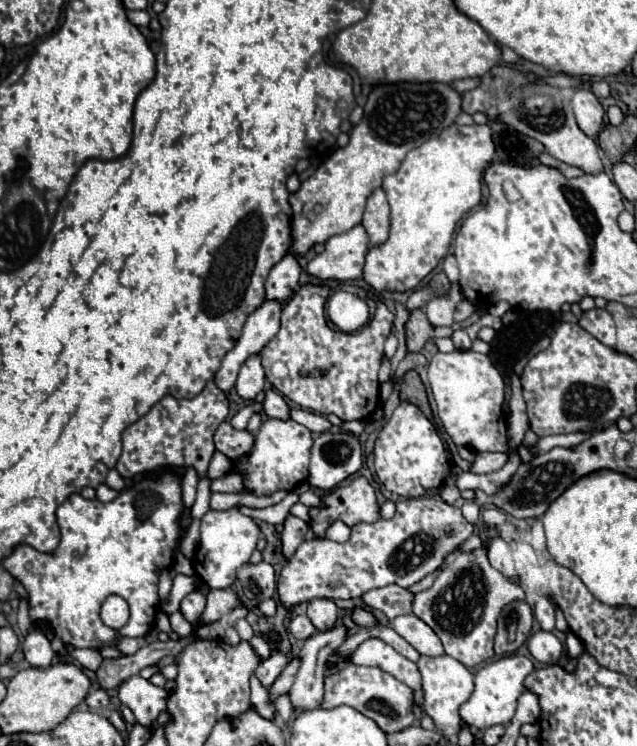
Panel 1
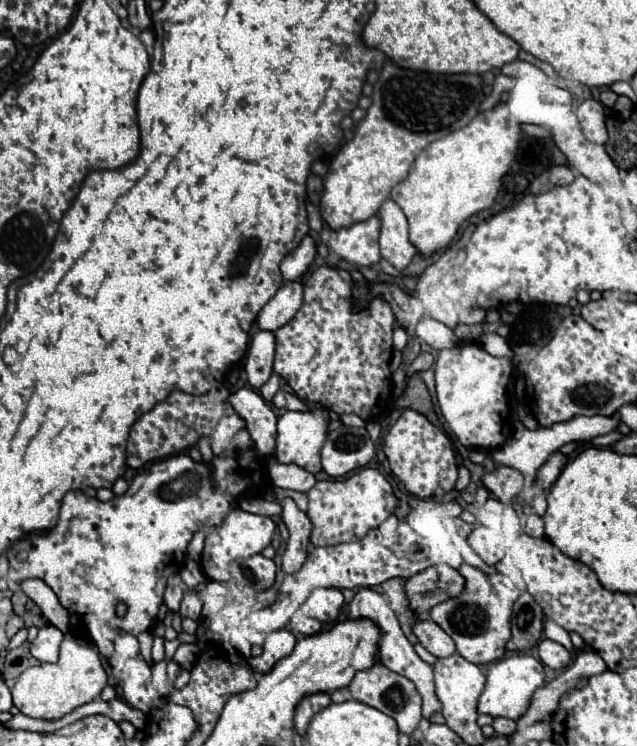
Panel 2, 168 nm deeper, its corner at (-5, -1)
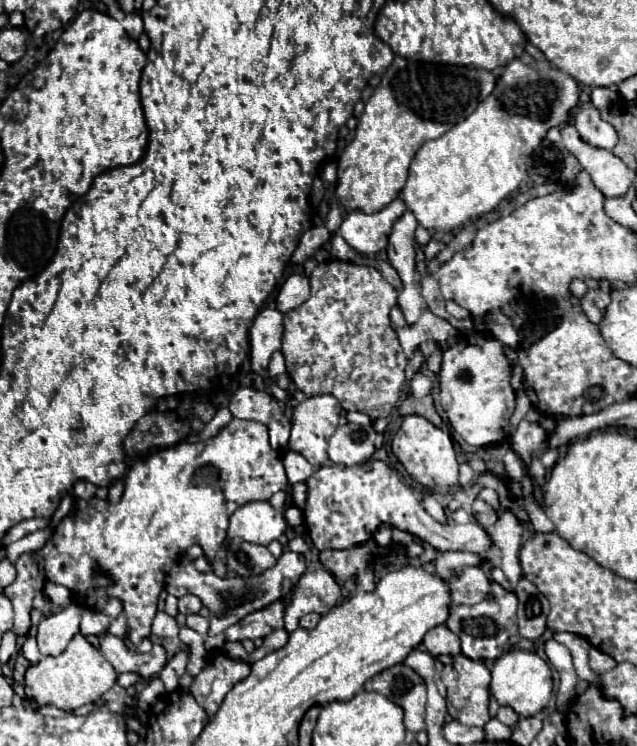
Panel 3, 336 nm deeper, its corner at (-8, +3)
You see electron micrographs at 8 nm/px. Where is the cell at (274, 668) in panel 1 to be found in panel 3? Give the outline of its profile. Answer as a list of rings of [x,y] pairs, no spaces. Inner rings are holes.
[[[285,629],[273,631],[271,635],[267,635],[267,637],[263,639],[263,645],[257,647],[257,649],[249,655],[251,661],[257,661],[257,659],[261,659],[261,657],[265,657],[265,655],[269,655],[269,653],[281,649],[281,647],[285,645],[285,641],[287,641],[287,631],[285,631]]]

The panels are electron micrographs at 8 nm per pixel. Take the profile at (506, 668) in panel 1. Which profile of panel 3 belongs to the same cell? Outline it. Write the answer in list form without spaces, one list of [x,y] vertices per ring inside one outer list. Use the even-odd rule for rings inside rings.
[[[509,651],[501,659],[495,661],[491,669],[493,681],[491,681],[491,695],[501,707],[511,707],[521,717],[537,715],[545,709],[547,699],[553,693],[553,677],[551,667],[547,661],[543,661],[539,655],[529,651]]]

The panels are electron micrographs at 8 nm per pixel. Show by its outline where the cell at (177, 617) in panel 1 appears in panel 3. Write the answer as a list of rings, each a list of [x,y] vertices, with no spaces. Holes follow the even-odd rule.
[[[187,615],[187,625],[189,625],[193,631],[197,631],[197,633],[207,635],[209,625],[207,625],[207,621],[205,621],[201,615]]]

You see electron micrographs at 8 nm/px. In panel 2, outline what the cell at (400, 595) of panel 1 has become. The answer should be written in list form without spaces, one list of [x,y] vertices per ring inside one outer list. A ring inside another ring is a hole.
[[[432,565],[406,581],[410,609],[416,617],[426,619],[426,613],[464,591],[464,577],[450,565]]]

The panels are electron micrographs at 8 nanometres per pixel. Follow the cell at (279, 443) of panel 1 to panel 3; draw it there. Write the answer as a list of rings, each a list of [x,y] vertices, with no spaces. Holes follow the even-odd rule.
[[[313,395],[301,401],[295,411],[293,411],[293,429],[291,429],[291,439],[289,447],[297,453],[301,453],[313,467],[327,467],[331,465],[327,457],[327,443],[329,437],[333,435],[337,421],[339,421],[339,411],[341,405],[333,395]]]

